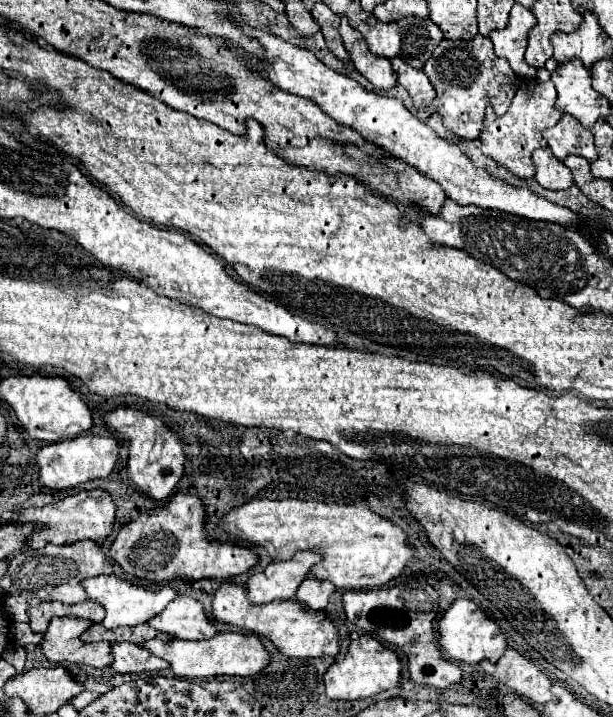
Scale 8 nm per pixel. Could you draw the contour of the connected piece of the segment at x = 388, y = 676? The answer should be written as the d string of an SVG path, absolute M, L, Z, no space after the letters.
M361 635L357 641L351 641L347 655L327 669L323 681L325 681L327 697L341 701L355 701L355 699L373 697L381 691L395 687L399 683L399 673L401 673L401 663L397 655L385 649L371 635Z

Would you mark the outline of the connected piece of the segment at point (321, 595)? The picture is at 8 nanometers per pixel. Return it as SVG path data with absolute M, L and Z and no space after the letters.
M307 577L297 593L295 593L295 599L301 603L301 605L307 605L309 609L315 609L315 611L323 611L327 607L327 599L329 595L335 591L335 587L329 583L329 581L319 581L315 577Z

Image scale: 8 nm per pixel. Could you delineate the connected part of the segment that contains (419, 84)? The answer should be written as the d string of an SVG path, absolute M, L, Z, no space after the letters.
M399 57L391 59L391 65L393 65L395 73L397 73L397 83L407 89L407 93L413 99L413 105L417 109L427 109L429 101L435 97L435 89L429 83L429 79L425 77L425 73L421 69L409 67Z

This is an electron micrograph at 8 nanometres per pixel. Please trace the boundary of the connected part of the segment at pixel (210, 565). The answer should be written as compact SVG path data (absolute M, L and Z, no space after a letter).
M175 493L165 505L143 511L135 521L125 523L109 547L111 559L125 569L133 579L149 579L153 583L167 583L173 579L217 579L229 581L247 573L257 563L253 551L243 551L237 545L211 541L203 531L205 509L199 497L189 493Z

